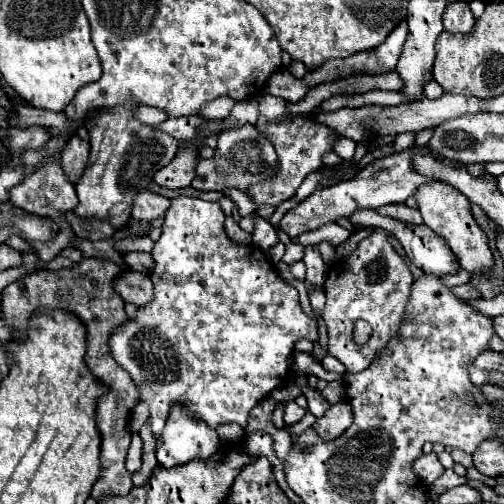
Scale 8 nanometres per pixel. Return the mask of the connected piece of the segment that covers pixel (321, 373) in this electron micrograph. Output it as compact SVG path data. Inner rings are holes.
M295 352L293 358L291 358L291 368L295 372L303 372L303 374L315 374L317 378L323 378L327 382L331 380L343 380L343 374L335 374L335 372L327 372L323 370L323 366L319 362L313 360L311 354L301 354L301 352Z

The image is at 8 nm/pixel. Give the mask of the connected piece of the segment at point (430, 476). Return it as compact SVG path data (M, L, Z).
M423 454L421 458L417 458L415 462L413 462L413 474L419 478L419 480L423 480L423 482L427 482L427 484L433 484L441 474L443 474L443 466L441 466L441 462L439 462L439 458L437 458L437 454Z

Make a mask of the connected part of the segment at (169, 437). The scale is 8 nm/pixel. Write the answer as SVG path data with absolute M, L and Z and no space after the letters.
M175 406L171 408L171 416L163 428L163 436L157 440L157 460L163 468L173 468L173 466L181 466L187 464L195 458L211 458L219 448L219 436L217 432L211 432L211 428L207 428L201 420L191 420L183 408Z

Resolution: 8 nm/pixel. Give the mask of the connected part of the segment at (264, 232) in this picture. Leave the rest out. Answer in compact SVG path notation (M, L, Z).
M253 212L253 218L256 218L252 235L253 244L264 252L279 244L276 228L269 224L265 218L261 218L259 214L255 214L255 212Z

